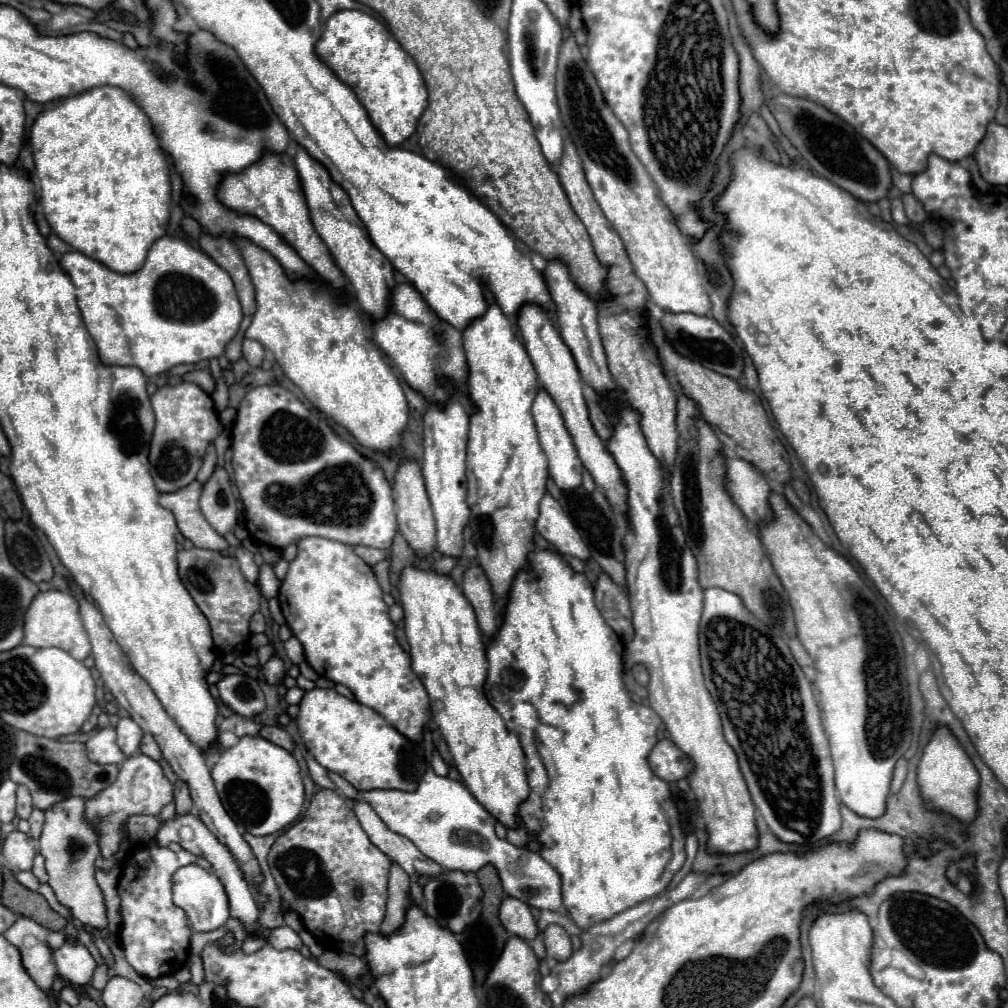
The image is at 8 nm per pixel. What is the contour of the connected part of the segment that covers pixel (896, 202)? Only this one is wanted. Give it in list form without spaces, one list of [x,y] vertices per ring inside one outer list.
[[[892,199],[892,219],[894,223],[898,225],[906,225],[908,219],[906,219],[906,213],[904,213],[904,205],[900,199]]]

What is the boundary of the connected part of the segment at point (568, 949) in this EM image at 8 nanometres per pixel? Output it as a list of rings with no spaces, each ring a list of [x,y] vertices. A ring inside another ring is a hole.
[[[548,925],[544,931],[544,945],[548,957],[556,961],[564,961],[572,955],[572,943],[570,935],[560,925]]]

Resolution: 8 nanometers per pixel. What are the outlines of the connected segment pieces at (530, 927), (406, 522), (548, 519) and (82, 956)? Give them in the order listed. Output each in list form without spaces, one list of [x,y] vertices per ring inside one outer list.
[[[506,897],[502,901],[500,923],[504,925],[504,929],[508,933],[512,933],[516,937],[522,937],[526,941],[534,941],[534,937],[538,935],[536,921],[534,921],[528,905],[514,899],[514,897]]]
[[[408,459],[400,465],[396,479],[394,479],[394,501],[396,501],[396,515],[398,515],[398,529],[408,545],[414,549],[418,557],[430,557],[436,547],[436,525],[432,519],[432,509],[428,503],[424,479],[420,473],[420,465],[414,459]]]
[[[546,493],[540,501],[540,517],[536,521],[536,529],[558,553],[572,555],[582,561],[590,559],[590,551],[576,531],[574,523],[562,511],[560,503],[550,497],[550,493]]]
[[[64,943],[54,951],[54,963],[58,975],[66,979],[72,987],[84,987],[92,981],[96,961],[82,943]]]

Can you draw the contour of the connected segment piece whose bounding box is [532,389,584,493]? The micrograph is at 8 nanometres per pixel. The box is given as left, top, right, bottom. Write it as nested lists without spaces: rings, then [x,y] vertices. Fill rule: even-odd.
[[[540,389],[534,403],[532,403],[532,415],[534,415],[534,423],[536,423],[536,431],[538,431],[538,439],[540,439],[540,445],[548,457],[548,463],[550,463],[550,477],[552,481],[564,491],[574,491],[582,485],[582,463],[578,459],[578,453],[576,453],[576,447],[572,443],[572,437],[568,435],[566,427],[564,427],[564,421],[562,421],[562,415],[560,415],[560,409],[556,407],[556,403],[552,401],[552,397]]]

